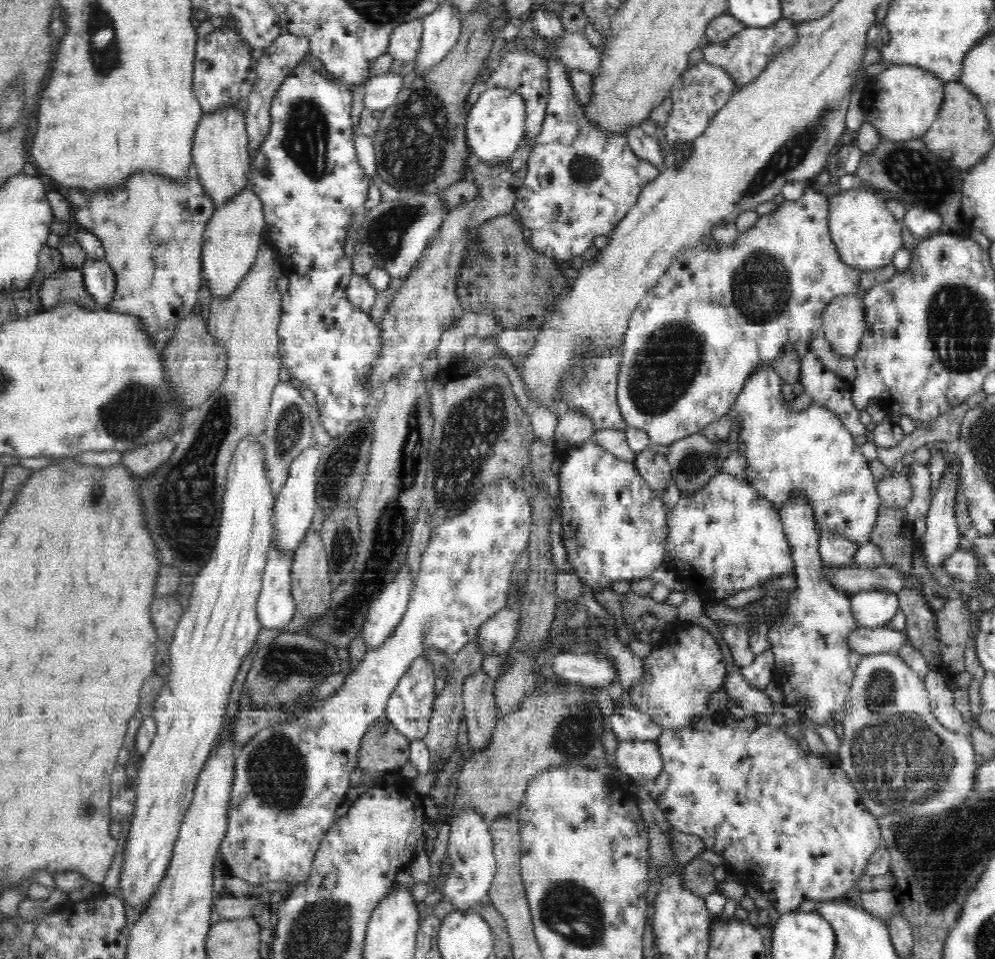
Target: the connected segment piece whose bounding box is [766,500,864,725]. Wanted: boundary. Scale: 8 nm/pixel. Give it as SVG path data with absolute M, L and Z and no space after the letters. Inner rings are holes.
M790 500L778 512L783 521L784 534L787 535L791 546L791 557L796 565L797 586L788 594L786 616L772 624L766 632L775 658L771 678L782 690L786 707L794 708L800 717L812 721L814 725L825 725L831 723L833 712L845 710L853 672L864 658L864 655L851 650L847 645L847 638L860 626L852 614L851 599L846 593L834 589L824 576L822 558L818 556L818 541L821 534L816 529L816 521L813 520L813 510L810 509L809 502Z

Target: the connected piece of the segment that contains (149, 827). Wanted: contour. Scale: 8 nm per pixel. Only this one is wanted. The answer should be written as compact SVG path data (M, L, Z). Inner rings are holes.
M246 434L237 443L236 452L232 454L226 474L228 480L225 483L216 546L212 548L208 562L194 577L190 606L186 608L186 612L182 612L170 644L170 670L164 678L161 695L156 699L152 715L158 728L148 752L142 755L140 773L136 779L136 804L130 833L124 846L120 887L116 893L125 906L131 906L140 914L143 912L140 910L147 906L150 898L156 894L156 888L160 886L161 879L168 870L182 819L192 802L199 780L198 775L214 749L218 733L223 726L230 688L240 670L242 658L252 650L261 629L256 614L256 603L261 591L268 551L274 537L275 510L275 498L272 496L264 468L261 443L263 438L263 434Z

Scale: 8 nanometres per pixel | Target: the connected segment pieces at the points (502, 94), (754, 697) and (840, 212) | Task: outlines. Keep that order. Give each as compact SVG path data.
M488 86L467 112L467 147L488 166L507 163L524 140L527 118L524 99L507 87Z
M727 669L722 688L730 699L736 700L740 706L744 706L748 710L766 715L778 711L777 706L770 701L768 695L760 689L751 687L737 669Z
M867 186L841 190L832 196L827 219L832 243L836 244L840 259L862 272L890 265L896 252L903 248L903 222L896 220L888 210L886 200Z

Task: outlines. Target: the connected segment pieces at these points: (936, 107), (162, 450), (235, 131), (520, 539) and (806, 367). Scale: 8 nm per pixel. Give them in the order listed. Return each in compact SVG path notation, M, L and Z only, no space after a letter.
M911 64L889 65L885 71L864 82L862 97L864 120L877 130L881 139L887 139L890 142L902 142L902 140L914 140L914 138L922 139L924 132L932 126L940 110L944 98L944 85L946 82L942 78L936 78L931 71L924 70L923 67Z
M166 438L148 445L142 445L134 450L121 453L121 465L127 466L132 474L146 477L160 468L176 448L176 439Z
M238 102L217 107L214 111L205 111L198 122L192 142L192 168L216 209L228 202L237 191L244 190L250 163L245 122L245 113Z
M502 478L490 482L474 501L465 512L454 514L431 530L408 606L396 630L376 650L367 650L356 670L346 676L334 695L322 700L316 708L305 711L300 718L258 732L238 751L228 800L228 826L220 850L222 866L232 875L252 886L281 881L293 886L306 882L323 836L336 822L338 806L347 800L350 774L359 767L357 752L362 740L369 727L385 714L389 696L414 658L430 648L456 654L470 640L477 638L482 624L507 607L514 562L527 549L532 530L528 492Z
M810 350L802 355L797 390L812 396L813 404L835 412L860 447L867 442L867 427L860 421L860 412L854 408L851 395L848 398L838 396L846 390L846 384L836 374L829 372L816 353Z

